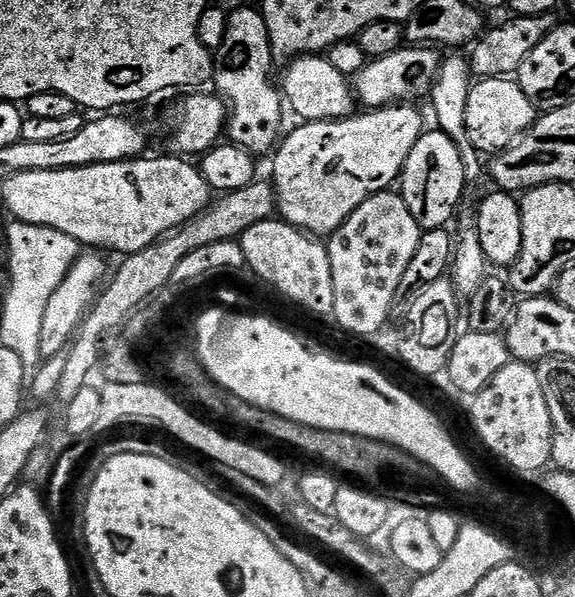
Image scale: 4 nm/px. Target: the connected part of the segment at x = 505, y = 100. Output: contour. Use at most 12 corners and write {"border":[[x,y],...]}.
{"border":[[513,78],[478,79],[467,135],[482,154],[512,148],[539,109]]}

